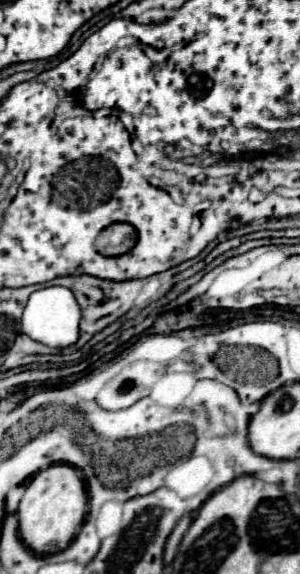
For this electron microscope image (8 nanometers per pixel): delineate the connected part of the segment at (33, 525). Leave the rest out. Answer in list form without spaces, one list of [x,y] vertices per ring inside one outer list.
[[[54,464],[38,472],[32,482],[26,486],[24,498],[18,508],[18,528],[22,542],[38,556],[48,556],[68,548],[76,536],[76,528],[86,518],[88,494],[82,482],[82,476],[76,468],[68,464]]]

